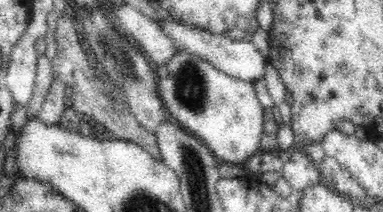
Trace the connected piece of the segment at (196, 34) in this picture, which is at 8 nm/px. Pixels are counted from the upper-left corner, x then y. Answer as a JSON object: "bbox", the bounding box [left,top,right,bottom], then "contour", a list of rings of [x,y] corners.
{"bbox":[160,21,269,81],"contour":[[[165,21],[164,25],[160,25],[160,29],[164,32],[164,35],[171,37],[173,40],[173,45],[177,49],[178,53],[191,53],[192,55],[198,55],[201,59],[206,59],[208,63],[212,63],[212,65],[223,71],[225,74],[229,74],[231,77],[239,78],[241,81],[257,81],[264,79],[263,75],[265,75],[265,66],[269,63],[269,58],[265,57],[257,47],[255,47],[255,43],[253,41],[247,40],[231,40],[229,37],[224,37],[222,34],[211,34],[207,32],[207,30],[201,30],[201,28],[197,28],[197,26],[187,26],[185,22],[181,21],[180,24],[177,22],[171,23]]]}

